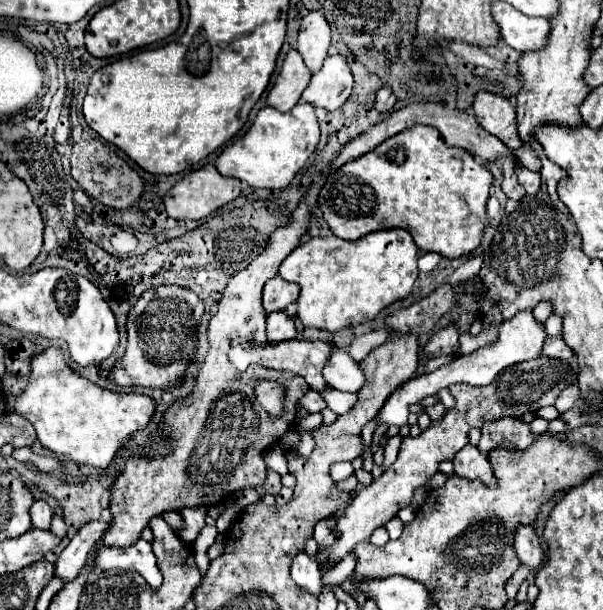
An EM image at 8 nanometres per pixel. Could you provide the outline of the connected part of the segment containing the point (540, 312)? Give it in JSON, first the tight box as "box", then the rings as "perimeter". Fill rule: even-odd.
{"box":[533,302,552,324],"perimeter":[[[541,302],[534,309],[533,314],[539,324],[544,324],[547,318],[552,314],[552,304],[550,302]]]}

